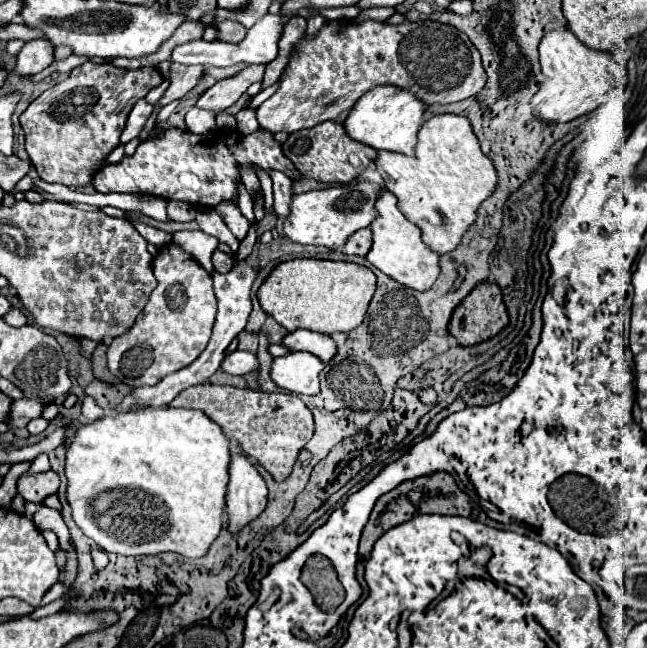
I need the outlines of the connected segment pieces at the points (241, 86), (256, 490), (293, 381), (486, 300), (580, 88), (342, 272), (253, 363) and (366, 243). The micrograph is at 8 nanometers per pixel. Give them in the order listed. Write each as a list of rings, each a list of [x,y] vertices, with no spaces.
[[[248,65],[246,69],[242,69],[238,75],[222,79],[218,83],[214,83],[200,99],[198,99],[198,107],[200,109],[208,109],[214,113],[220,113],[224,109],[228,109],[230,105],[234,105],[244,93],[246,89],[256,83],[262,81],[264,77],[264,65]]]
[[[232,451],[230,483],[228,483],[228,531],[236,537],[240,529],[252,523],[266,507],[266,483],[248,457]]]
[[[292,351],[284,357],[276,357],[272,365],[272,379],[292,393],[316,395],[320,393],[320,373],[324,363],[308,351]]]
[[[482,283],[456,307],[448,329],[458,345],[470,347],[492,339],[506,325],[508,313],[502,301],[502,291],[494,283]]]
[[[556,29],[556,31],[550,31],[544,35],[544,39],[540,43],[540,65],[542,65],[542,73],[544,73],[544,83],[540,85],[540,91],[536,93],[536,97],[532,99],[532,109],[534,109],[534,115],[544,123],[568,123],[586,113],[592,113],[594,109],[598,109],[600,105],[604,105],[610,99],[610,91],[614,87],[618,87],[622,91],[622,89],[626,89],[626,83],[628,83],[626,69],[620,63],[616,63],[612,53],[592,51],[590,47],[580,43],[576,39],[576,35],[572,35],[570,29]]]
[[[292,259],[280,263],[262,283],[258,299],[262,309],[272,315],[288,331],[312,329],[318,333],[336,333],[356,329],[376,291],[376,275],[356,263],[322,261],[322,259]]]
[[[234,351],[228,357],[224,357],[224,361],[222,361],[222,371],[230,373],[230,375],[246,375],[246,373],[252,373],[258,369],[260,369],[258,357],[248,351]]]
[[[360,229],[356,231],[348,241],[346,245],[342,247],[342,253],[348,253],[348,255],[360,255],[364,257],[372,247],[372,231],[370,229]]]

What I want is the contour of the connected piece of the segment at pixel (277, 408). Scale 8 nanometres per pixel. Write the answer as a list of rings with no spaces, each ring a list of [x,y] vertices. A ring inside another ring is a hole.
[[[196,385],[182,391],[170,407],[180,409],[198,409],[208,415],[214,423],[218,423],[230,437],[238,441],[244,453],[260,463],[276,481],[284,481],[304,449],[304,445],[312,439],[314,421],[310,409],[298,395],[288,393],[264,393],[252,389],[238,387],[220,387],[220,385]]]

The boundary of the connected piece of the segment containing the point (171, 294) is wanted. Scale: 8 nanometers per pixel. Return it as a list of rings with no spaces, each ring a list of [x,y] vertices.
[[[176,243],[158,249],[154,257],[158,287],[152,291],[136,325],[108,347],[108,369],[126,385],[156,385],[164,375],[184,369],[200,357],[208,345],[212,323],[216,321],[216,295],[212,275]]]

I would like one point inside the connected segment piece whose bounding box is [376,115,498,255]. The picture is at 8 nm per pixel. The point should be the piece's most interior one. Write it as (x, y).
(440, 189)

